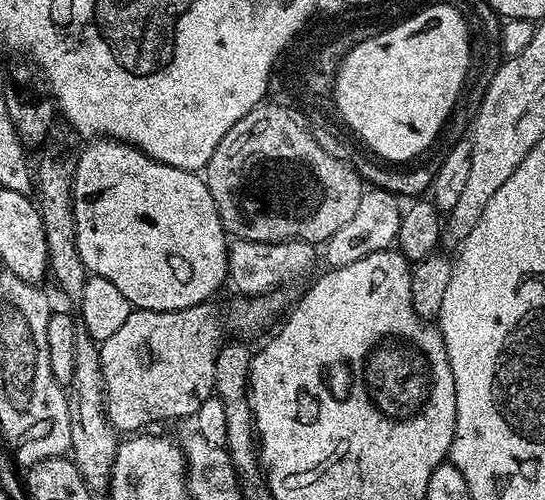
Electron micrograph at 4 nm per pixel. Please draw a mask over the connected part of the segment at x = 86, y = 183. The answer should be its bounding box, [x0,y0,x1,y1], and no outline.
[73,138,229,312]

